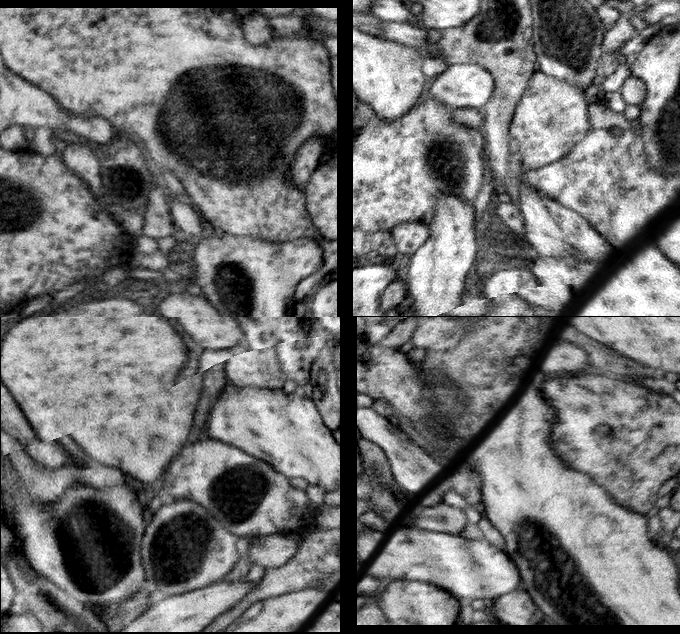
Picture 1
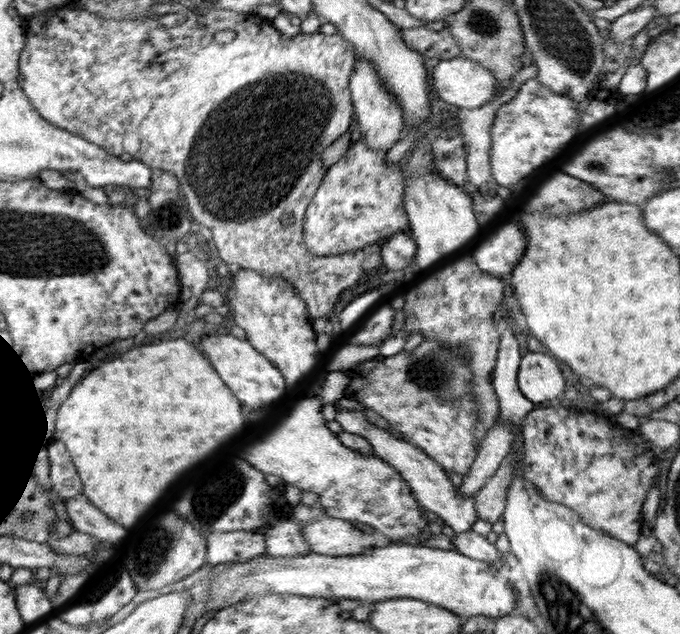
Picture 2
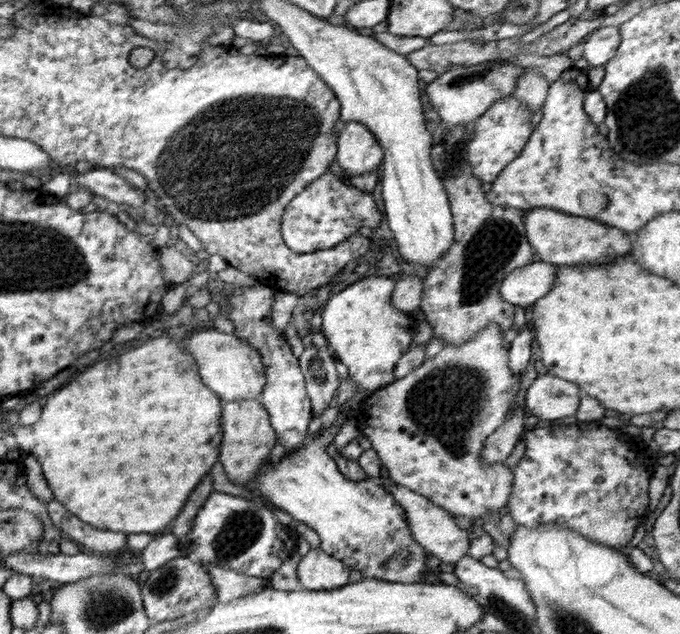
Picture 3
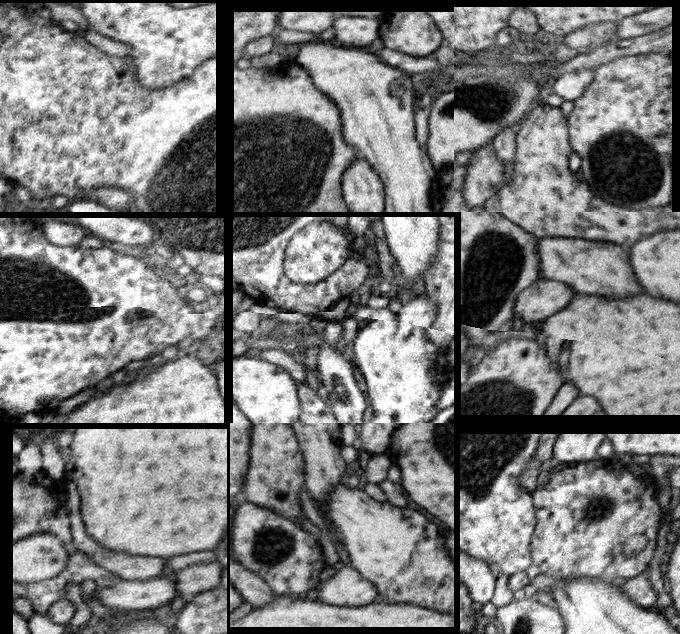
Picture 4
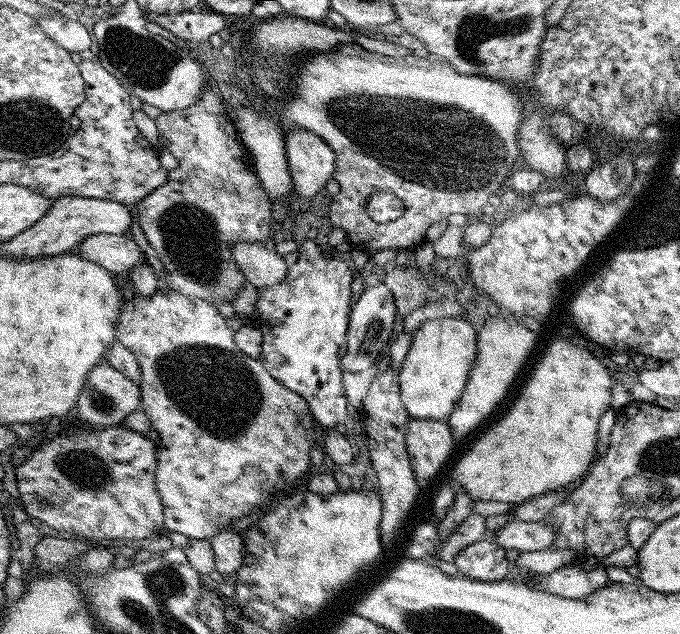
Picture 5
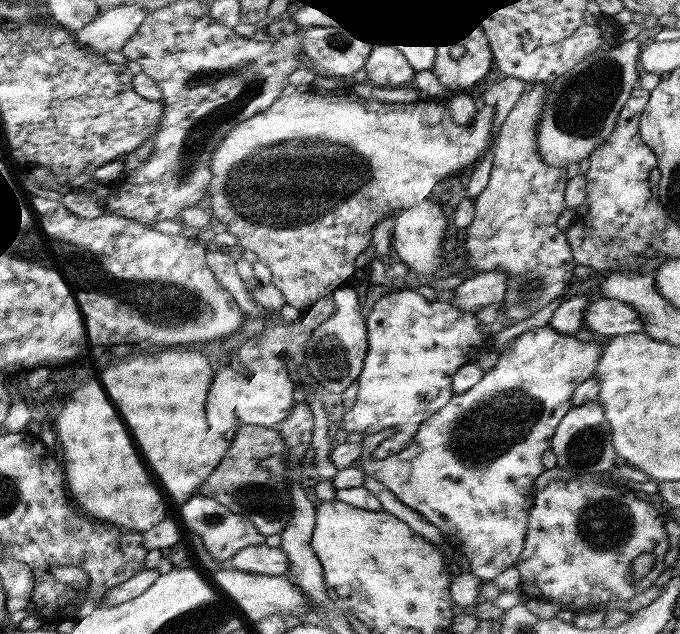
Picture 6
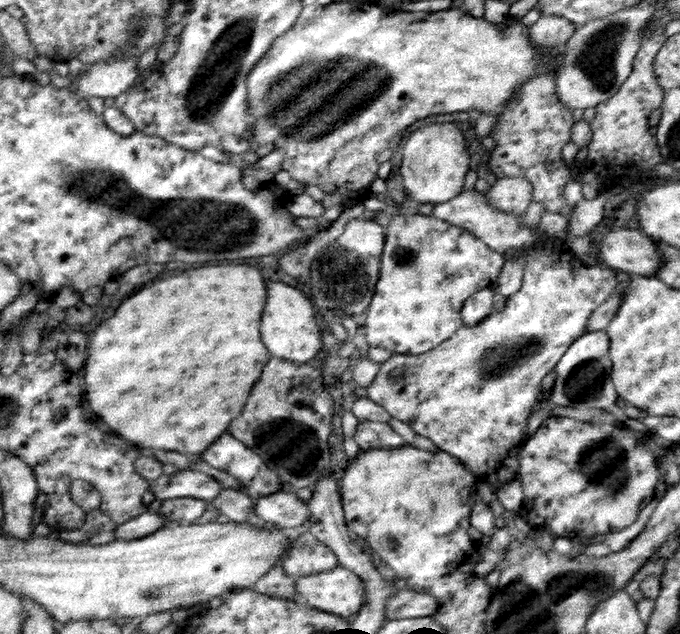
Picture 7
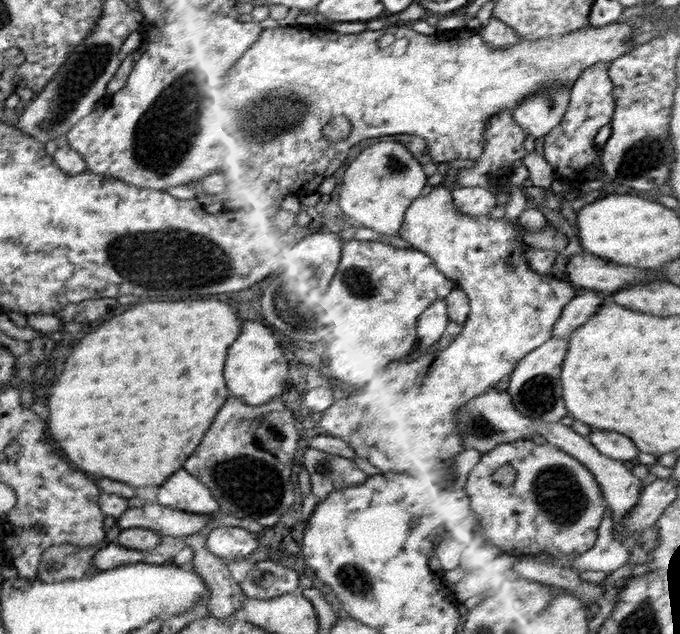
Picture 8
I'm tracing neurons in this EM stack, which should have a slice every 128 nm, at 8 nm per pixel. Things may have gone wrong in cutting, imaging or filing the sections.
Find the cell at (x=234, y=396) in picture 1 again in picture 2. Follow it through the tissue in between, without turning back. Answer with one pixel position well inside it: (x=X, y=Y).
(x=283, y=438)

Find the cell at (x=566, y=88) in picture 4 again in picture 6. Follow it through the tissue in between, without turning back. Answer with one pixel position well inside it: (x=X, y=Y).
(x=658, y=57)

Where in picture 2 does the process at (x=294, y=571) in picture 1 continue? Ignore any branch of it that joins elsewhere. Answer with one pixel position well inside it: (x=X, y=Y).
(x=282, y=536)

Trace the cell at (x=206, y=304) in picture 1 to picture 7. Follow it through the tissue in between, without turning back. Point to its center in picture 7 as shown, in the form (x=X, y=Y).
(x=288, y=327)

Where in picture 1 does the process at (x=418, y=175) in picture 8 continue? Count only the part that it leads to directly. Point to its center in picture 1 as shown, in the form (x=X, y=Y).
(x=386, y=75)

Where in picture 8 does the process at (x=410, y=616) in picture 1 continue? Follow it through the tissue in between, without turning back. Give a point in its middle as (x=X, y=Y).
(x=291, y=615)

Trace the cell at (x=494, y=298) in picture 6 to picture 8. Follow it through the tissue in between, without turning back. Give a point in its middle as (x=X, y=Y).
(x=472, y=201)

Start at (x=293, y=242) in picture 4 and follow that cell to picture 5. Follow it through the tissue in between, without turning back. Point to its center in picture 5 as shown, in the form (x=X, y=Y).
(x=382, y=207)

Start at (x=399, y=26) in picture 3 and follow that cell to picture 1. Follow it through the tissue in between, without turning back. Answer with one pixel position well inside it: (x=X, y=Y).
(x=452, y=5)

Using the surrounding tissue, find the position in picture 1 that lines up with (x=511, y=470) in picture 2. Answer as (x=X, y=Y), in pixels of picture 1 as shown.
(x=504, y=440)

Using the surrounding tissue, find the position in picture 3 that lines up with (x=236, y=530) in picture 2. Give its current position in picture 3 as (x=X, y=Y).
(x=257, y=573)

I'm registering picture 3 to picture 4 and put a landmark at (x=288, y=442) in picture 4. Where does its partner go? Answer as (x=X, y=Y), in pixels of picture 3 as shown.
(x=261, y=426)

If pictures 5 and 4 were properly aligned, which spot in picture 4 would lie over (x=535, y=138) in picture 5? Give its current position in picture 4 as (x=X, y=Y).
(x=129, y=185)

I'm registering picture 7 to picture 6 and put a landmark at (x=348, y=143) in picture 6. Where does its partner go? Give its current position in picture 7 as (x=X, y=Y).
(x=376, y=51)

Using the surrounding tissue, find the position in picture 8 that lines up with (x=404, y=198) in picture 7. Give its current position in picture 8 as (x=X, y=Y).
(x=353, y=217)

